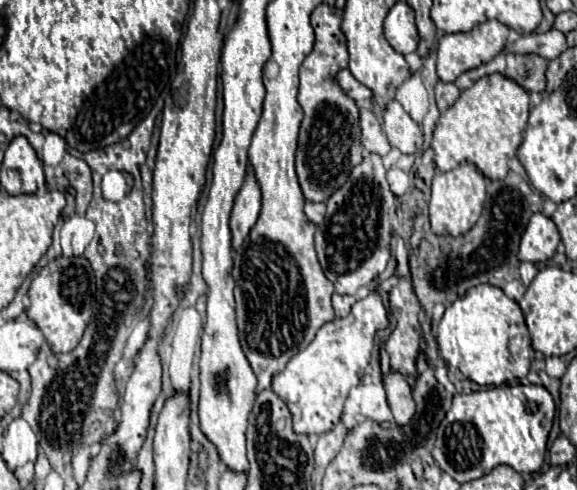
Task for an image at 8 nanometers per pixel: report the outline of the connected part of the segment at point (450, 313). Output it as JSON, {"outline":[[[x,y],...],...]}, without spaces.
{"outline":[[[492,284],[470,288],[450,304],[440,320],[436,340],[440,344],[440,356],[480,386],[500,386],[526,377],[533,357],[531,339],[518,302]]]}

